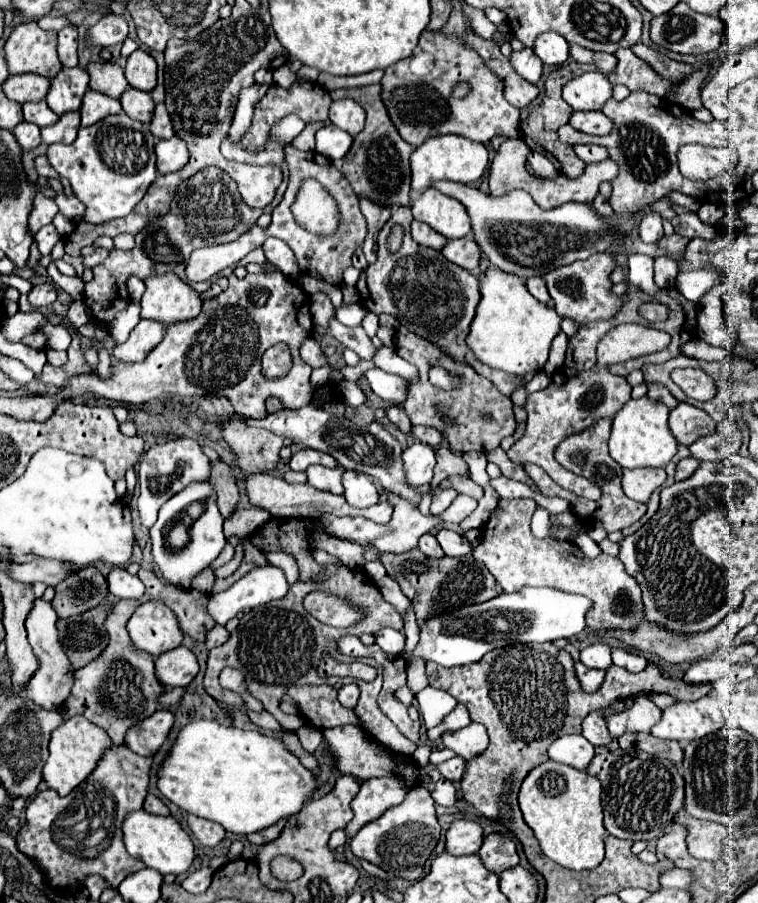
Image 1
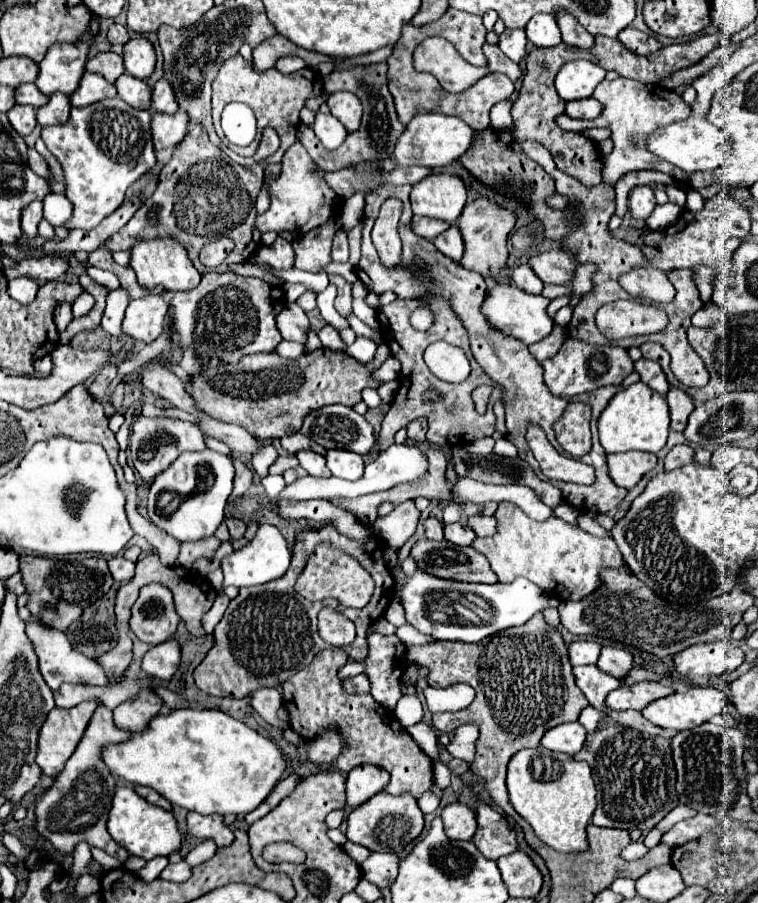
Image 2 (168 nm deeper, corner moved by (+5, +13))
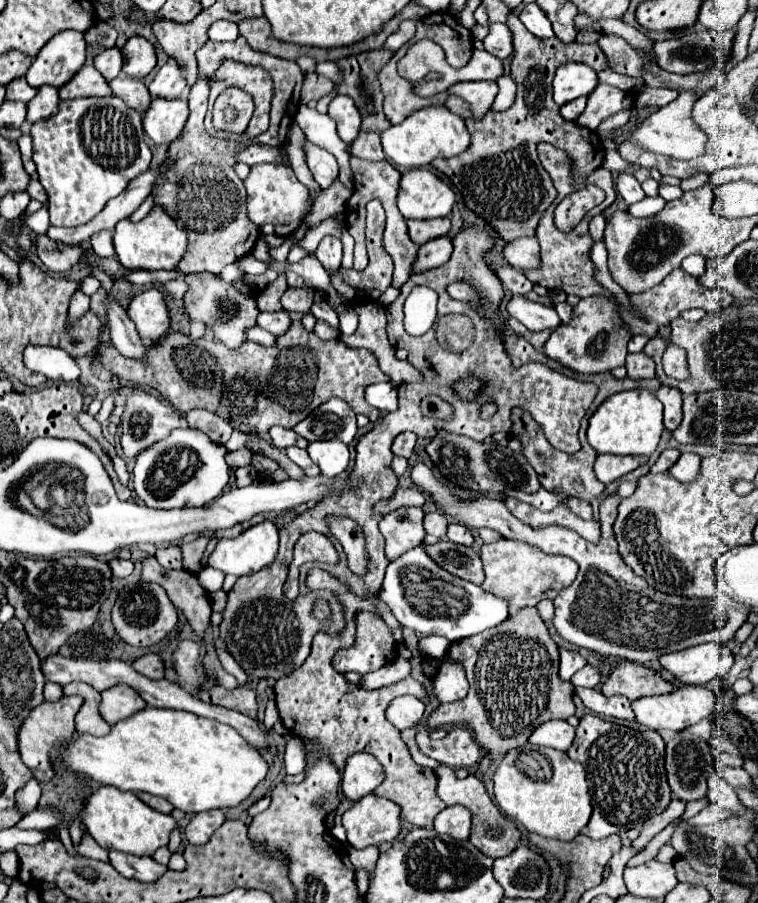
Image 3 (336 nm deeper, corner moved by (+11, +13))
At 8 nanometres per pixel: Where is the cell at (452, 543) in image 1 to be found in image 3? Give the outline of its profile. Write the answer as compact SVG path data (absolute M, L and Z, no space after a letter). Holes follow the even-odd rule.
M448 524L448 532L446 532L446 538L450 542L456 542L456 544L464 544L464 546L472 546L474 538L472 538L472 532L462 526L462 524Z

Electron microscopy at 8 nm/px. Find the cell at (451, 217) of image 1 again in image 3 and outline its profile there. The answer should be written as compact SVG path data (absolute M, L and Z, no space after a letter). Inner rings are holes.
M410 170L400 180L398 208L404 218L442 218L454 204L454 190L430 170Z

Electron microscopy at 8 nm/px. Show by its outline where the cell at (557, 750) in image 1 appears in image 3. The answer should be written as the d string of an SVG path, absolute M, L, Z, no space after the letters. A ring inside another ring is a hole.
M552 720L544 726L538 726L532 732L530 744L534 746L550 746L556 750L568 750L574 740L574 728L566 720Z

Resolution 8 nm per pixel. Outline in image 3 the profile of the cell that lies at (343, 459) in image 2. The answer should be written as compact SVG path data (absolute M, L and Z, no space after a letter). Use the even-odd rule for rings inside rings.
M332 440L312 442L308 446L308 454L312 462L318 464L320 472L326 476L340 476L342 472L346 472L350 462L348 446L342 442L332 442Z

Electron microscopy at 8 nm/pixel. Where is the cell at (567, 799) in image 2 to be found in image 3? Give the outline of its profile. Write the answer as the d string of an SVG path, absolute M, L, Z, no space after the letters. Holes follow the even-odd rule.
M532 744L510 750L502 758L494 774L494 798L500 810L528 832L562 842L576 838L592 814L584 766L570 760L566 752Z

